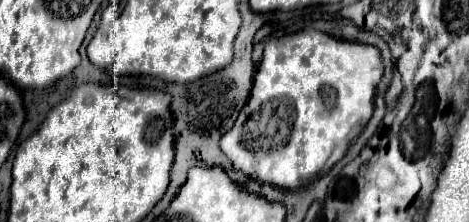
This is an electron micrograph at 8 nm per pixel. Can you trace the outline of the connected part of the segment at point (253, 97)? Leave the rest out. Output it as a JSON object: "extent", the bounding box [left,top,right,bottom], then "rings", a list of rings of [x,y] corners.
{"extent":[221,29,383,191],"rings":[[[315,29],[299,31],[299,33],[291,33],[291,35],[283,35],[279,39],[267,41],[265,43],[265,51],[263,51],[263,59],[261,59],[261,63],[257,67],[257,73],[255,73],[255,79],[253,79],[251,95],[249,95],[243,111],[239,113],[237,121],[233,123],[233,127],[221,137],[221,151],[231,159],[233,167],[237,171],[243,171],[245,175],[249,175],[255,181],[269,183],[269,185],[275,185],[275,187],[281,187],[281,189],[289,189],[289,191],[305,187],[311,181],[315,181],[317,177],[321,177],[323,173],[327,173],[345,155],[345,151],[349,149],[351,141],[355,141],[359,137],[359,133],[365,129],[365,125],[367,125],[367,121],[371,119],[371,113],[373,113],[375,87],[377,87],[381,75],[383,75],[381,53],[377,51],[377,47],[371,47],[371,45],[363,45],[363,43],[355,43],[355,41],[345,41],[345,39],[335,39],[334,36],[321,33],[321,31],[315,31]]]}

